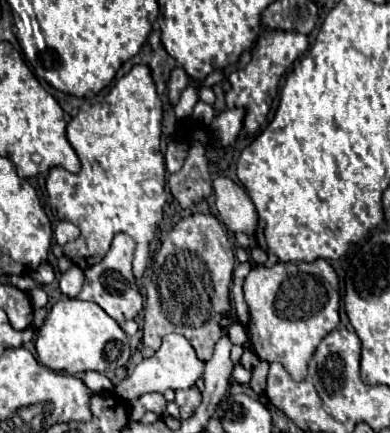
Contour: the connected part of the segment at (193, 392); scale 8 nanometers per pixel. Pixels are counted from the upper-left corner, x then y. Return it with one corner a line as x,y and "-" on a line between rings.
197,387
193,389
185,389
185,391
177,391
175,393
175,403
181,409
181,417
189,417
201,403
201,393

